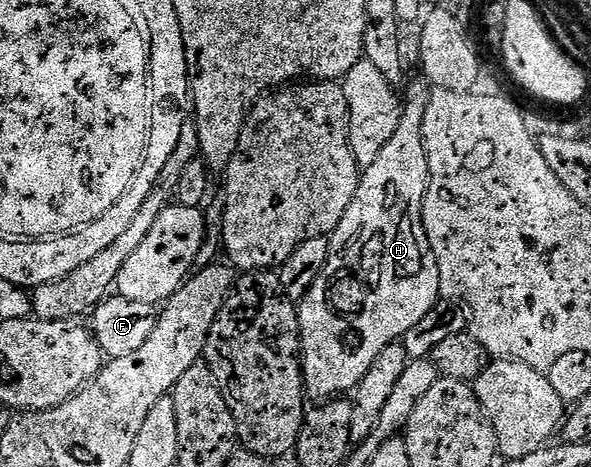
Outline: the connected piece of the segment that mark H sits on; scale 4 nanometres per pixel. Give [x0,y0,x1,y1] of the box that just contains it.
[298,80,441,398]

